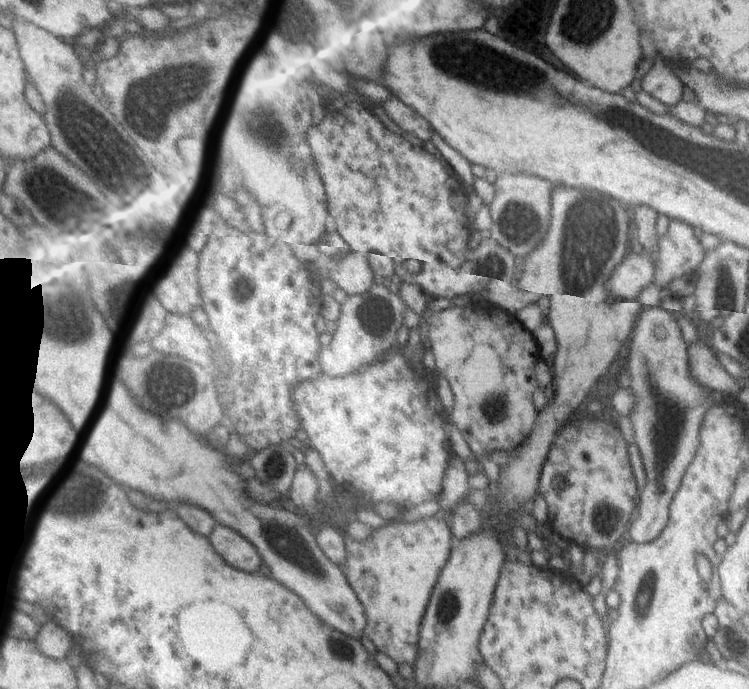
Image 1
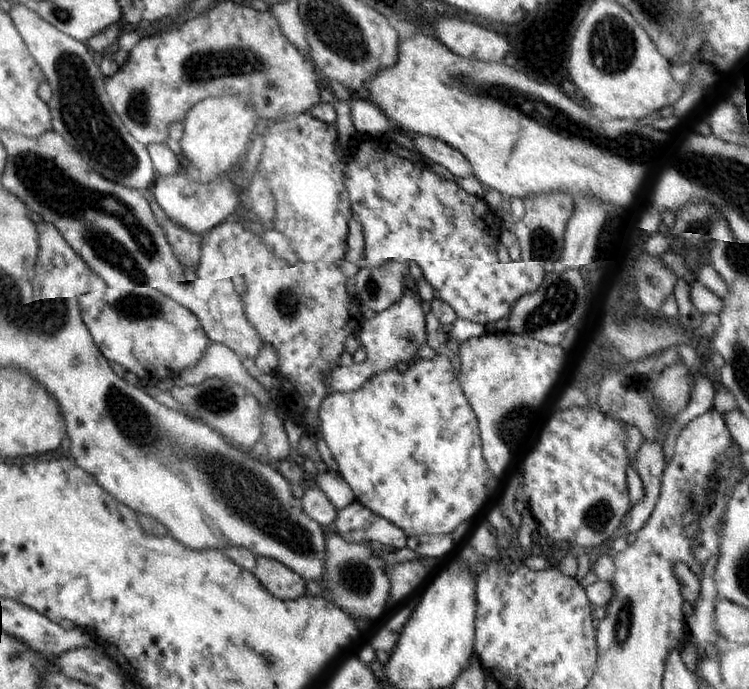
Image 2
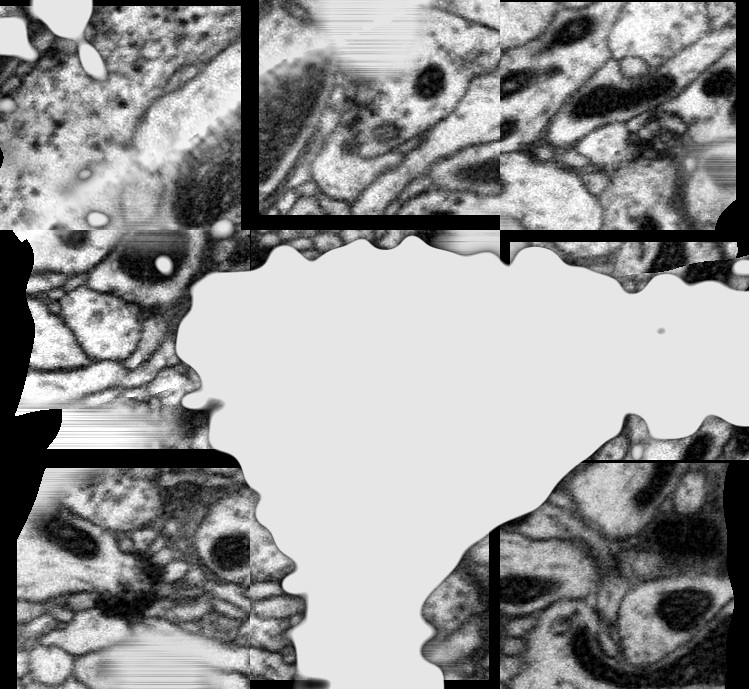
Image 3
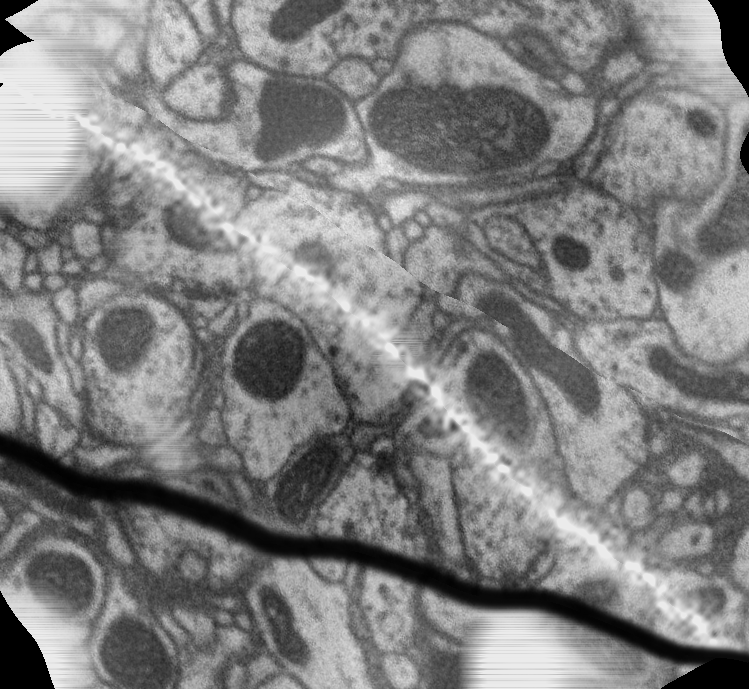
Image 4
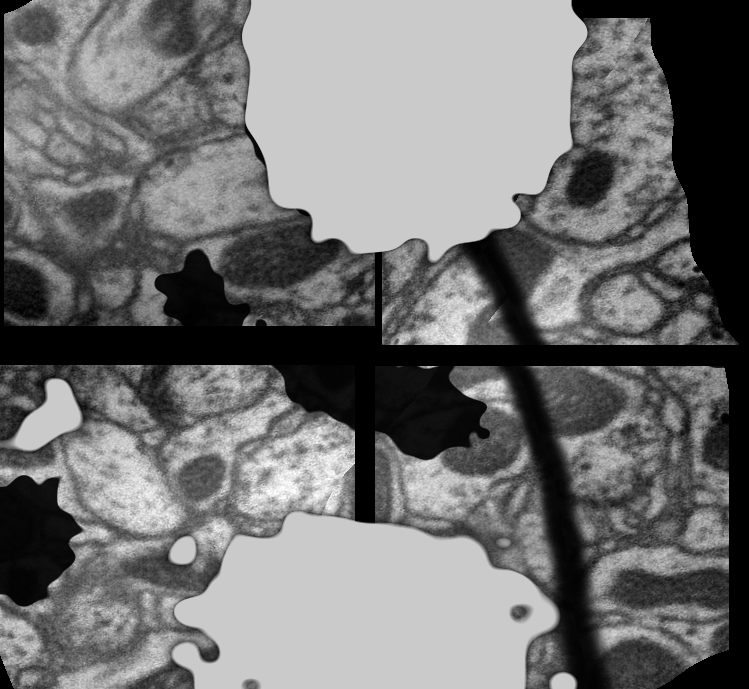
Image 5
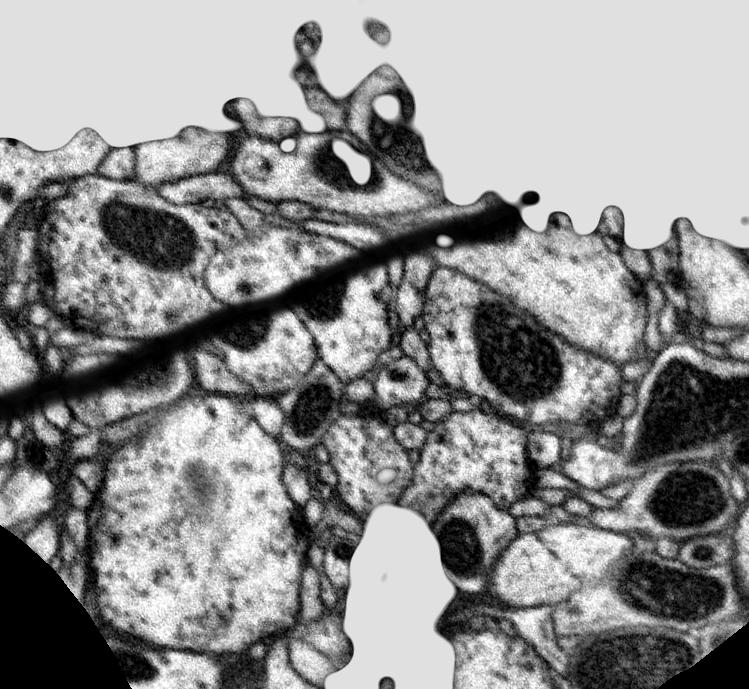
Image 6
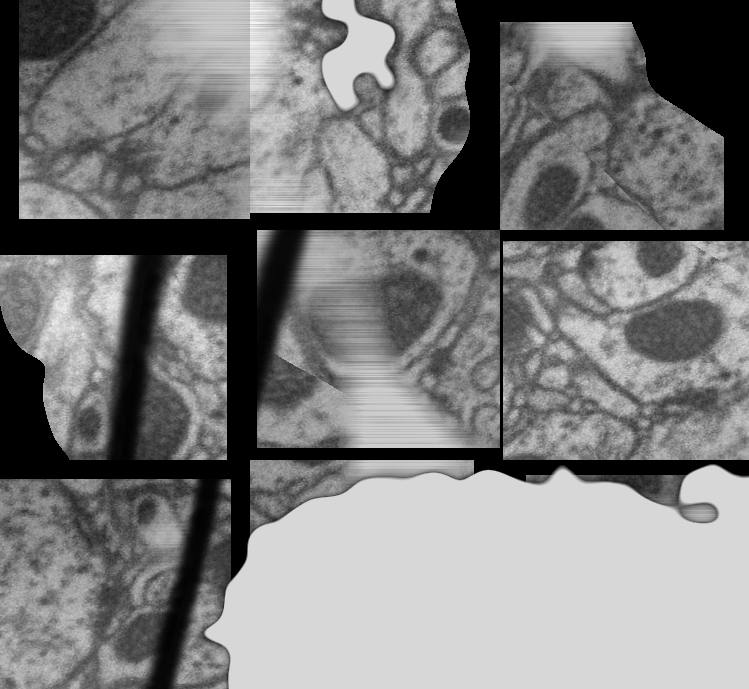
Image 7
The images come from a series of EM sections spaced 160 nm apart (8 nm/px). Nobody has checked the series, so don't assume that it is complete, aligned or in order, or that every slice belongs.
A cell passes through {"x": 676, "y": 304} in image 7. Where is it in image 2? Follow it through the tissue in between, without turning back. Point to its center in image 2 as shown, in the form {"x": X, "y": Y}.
{"x": 408, "y": 444}

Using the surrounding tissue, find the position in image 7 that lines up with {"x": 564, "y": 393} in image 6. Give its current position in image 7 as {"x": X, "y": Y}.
{"x": 199, "y": 307}

